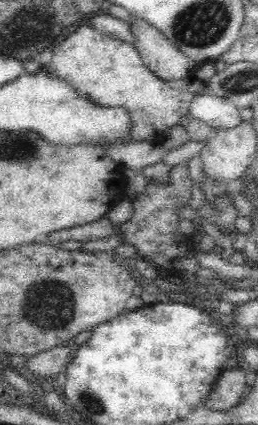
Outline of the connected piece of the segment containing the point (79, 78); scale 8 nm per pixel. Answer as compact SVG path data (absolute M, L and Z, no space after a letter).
M89 25L77 27L75 33L53 47L53 53L50 65L45 68L50 77L73 86L77 94L89 98L93 104L127 110L131 118L129 135L133 143L153 142L161 133L159 129L179 124L181 118L188 114L193 97L207 93L207 83L216 73L212 61L205 61L189 77L185 77L185 81L162 81L143 66L134 45L98 33Z

